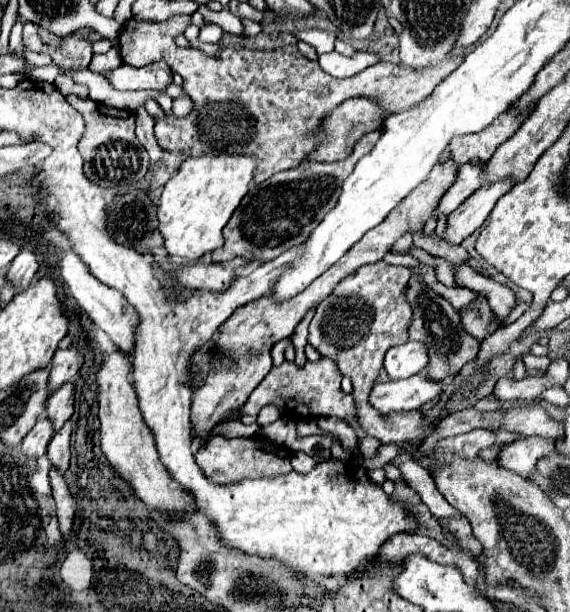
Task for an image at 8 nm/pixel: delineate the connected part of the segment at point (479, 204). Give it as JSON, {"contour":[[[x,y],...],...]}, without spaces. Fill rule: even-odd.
{"contour":[[[499,179],[493,185],[479,187],[469,199],[465,199],[465,203],[461,203],[461,207],[457,207],[457,211],[453,211],[453,215],[449,215],[445,239],[451,245],[459,245],[463,239],[467,239],[477,227],[483,225],[497,199],[513,185],[513,179]]]}

